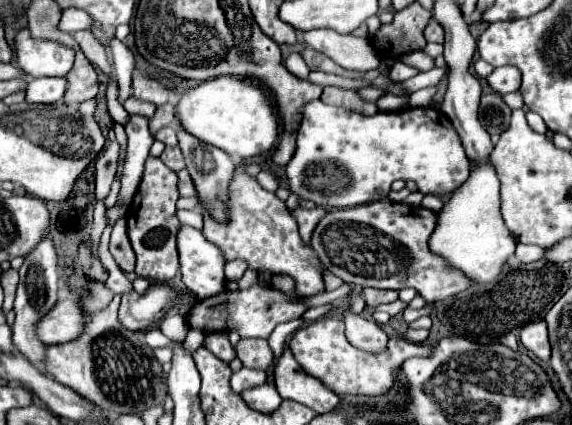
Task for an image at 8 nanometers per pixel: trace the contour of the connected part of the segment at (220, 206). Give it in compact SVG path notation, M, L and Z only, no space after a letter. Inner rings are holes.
M182 127L176 129L178 135L178 147L182 149L182 155L186 159L186 169L190 171L194 185L198 189L198 197L202 199L202 203L208 205L208 211L212 213L214 219L218 221L226 221L228 215L228 201L226 201L226 187L230 185L230 179L234 175L234 163L230 159L228 153L224 153L222 149L216 149L214 145L206 145L204 141L198 141L198 137L184 133Z

